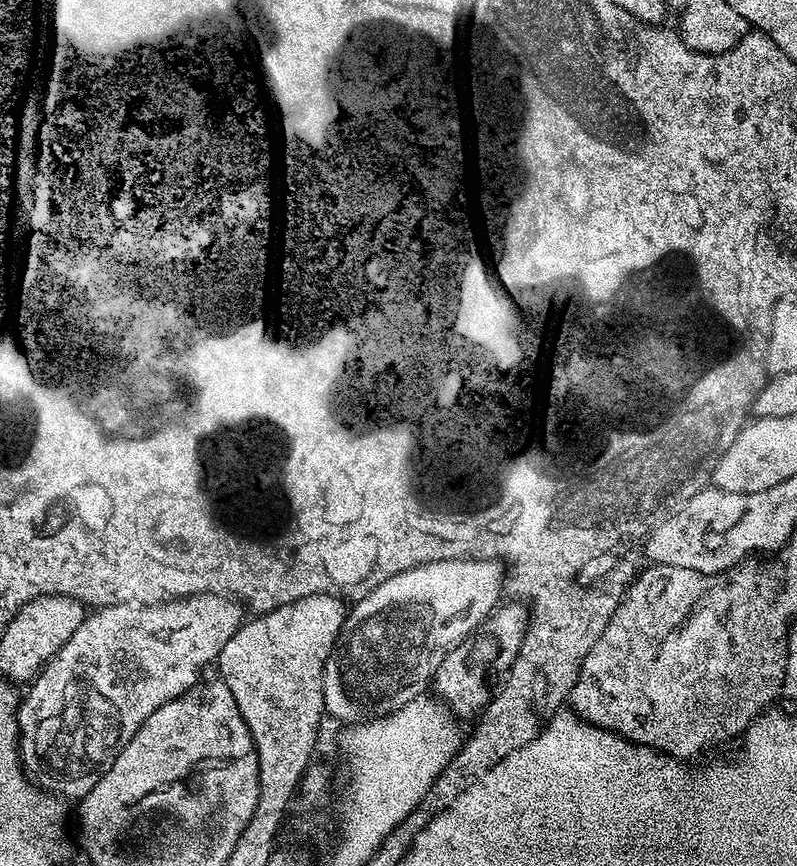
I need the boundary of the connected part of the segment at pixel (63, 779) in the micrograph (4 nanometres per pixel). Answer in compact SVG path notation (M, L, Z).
M78 626L78 630L70 634L70 642L66 642L31 681L28 696L26 692L18 709L20 759L29 780L37 788L61 798L79 798L94 790L102 774L114 766L114 758L122 754L126 742L138 734L142 722L146 722L154 710L200 683L205 675L204 667L217 663L220 651L230 640L229 636L204 636L204 630L198 630L196 636L188 636L188 640L182 636L182 630L180 636L176 636L176 630L174 636L170 634L170 626L166 630L162 630L162 626L158 628L158 654L92 654L92 634L86 628Z

